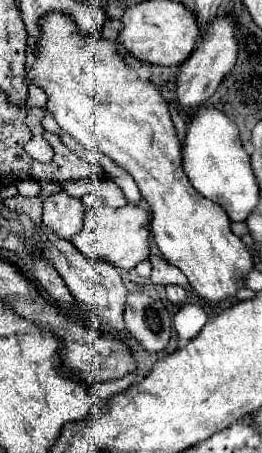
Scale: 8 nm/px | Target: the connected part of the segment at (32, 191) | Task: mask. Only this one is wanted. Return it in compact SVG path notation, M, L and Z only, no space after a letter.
M22 180L22 182L18 182L16 188L18 188L18 194L22 194L22 196L36 196L40 192L38 182L34 182L34 180Z

